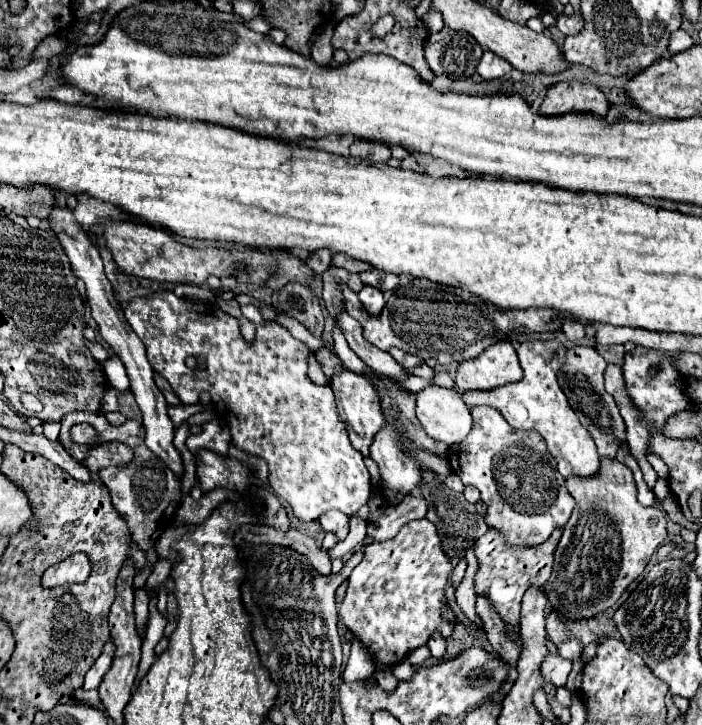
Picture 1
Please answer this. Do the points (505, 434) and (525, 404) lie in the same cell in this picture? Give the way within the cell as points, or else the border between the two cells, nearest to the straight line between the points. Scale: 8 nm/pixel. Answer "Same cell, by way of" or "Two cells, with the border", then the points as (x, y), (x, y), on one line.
Two cells, with the border (470, 407), (489, 406), (490, 408), (495, 408), (512, 428), (538, 432), (546, 441), (548, 452), (555, 459)

